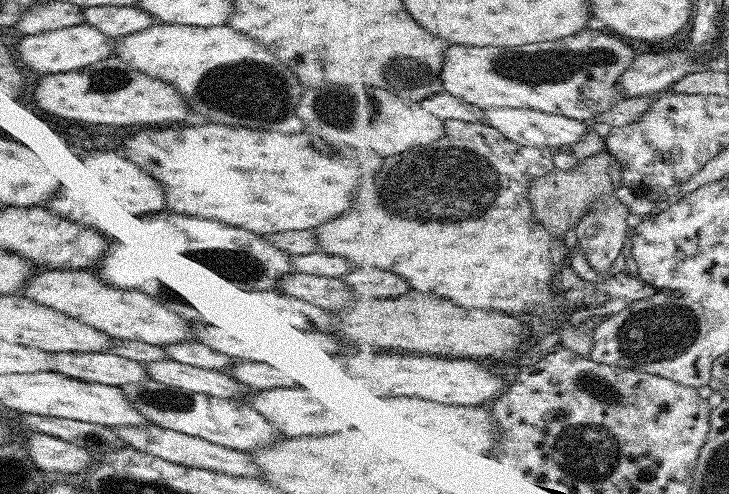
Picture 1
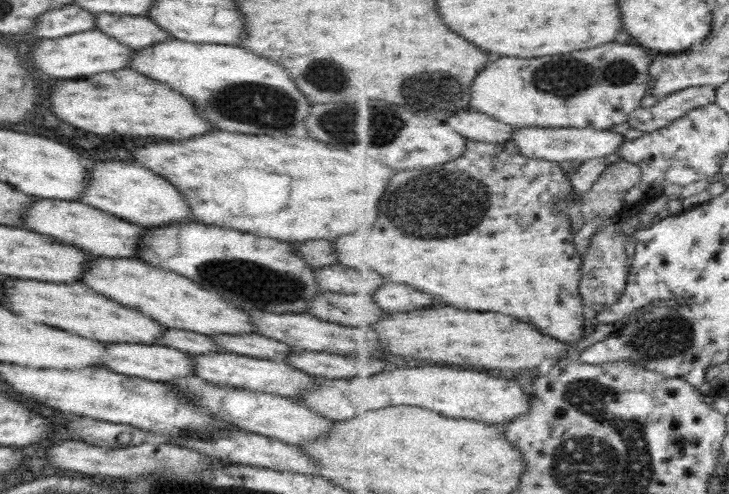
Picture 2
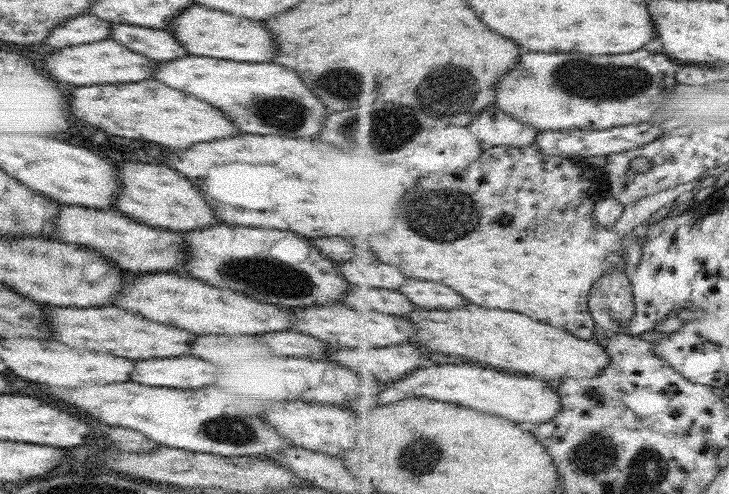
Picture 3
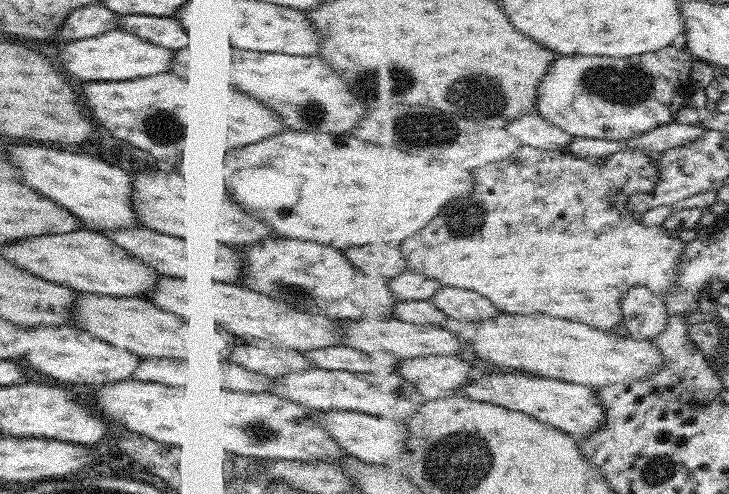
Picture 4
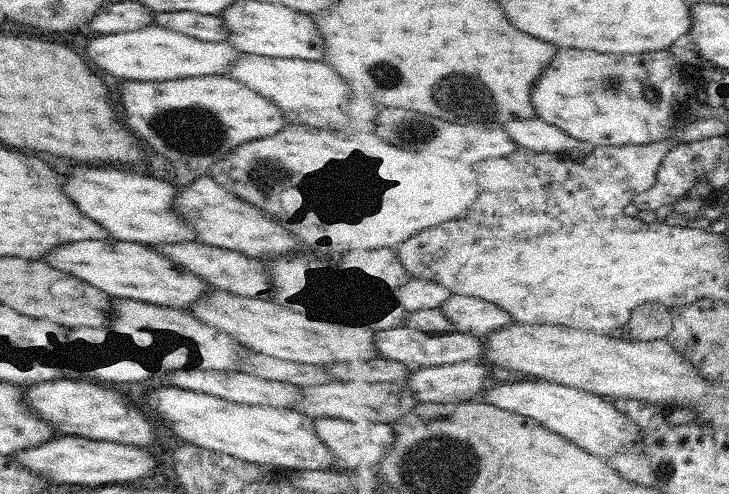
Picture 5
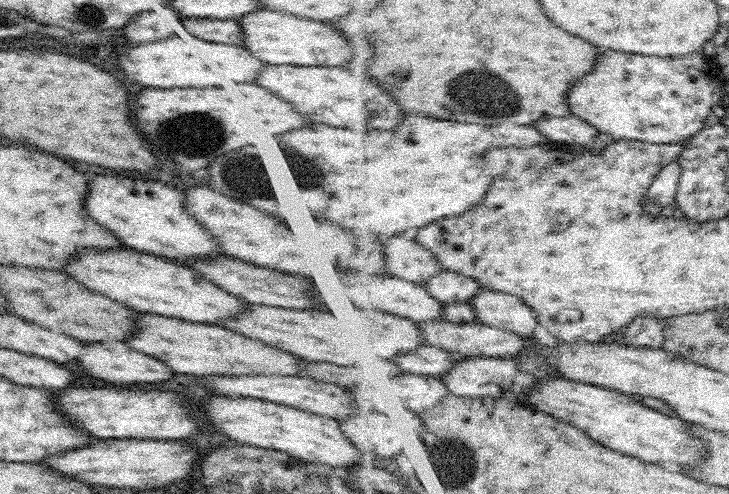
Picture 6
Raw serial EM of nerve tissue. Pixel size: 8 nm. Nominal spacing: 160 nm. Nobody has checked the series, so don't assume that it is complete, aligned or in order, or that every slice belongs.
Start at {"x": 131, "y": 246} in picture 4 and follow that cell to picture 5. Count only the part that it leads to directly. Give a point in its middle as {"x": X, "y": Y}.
{"x": 223, "y": 269}

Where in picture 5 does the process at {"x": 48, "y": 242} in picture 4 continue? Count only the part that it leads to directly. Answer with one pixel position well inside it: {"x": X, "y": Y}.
{"x": 124, "y": 270}

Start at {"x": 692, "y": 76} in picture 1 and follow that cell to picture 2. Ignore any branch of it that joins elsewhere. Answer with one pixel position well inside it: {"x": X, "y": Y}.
{"x": 674, "y": 107}

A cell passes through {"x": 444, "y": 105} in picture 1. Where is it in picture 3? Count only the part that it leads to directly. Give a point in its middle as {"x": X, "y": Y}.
{"x": 495, "y": 129}

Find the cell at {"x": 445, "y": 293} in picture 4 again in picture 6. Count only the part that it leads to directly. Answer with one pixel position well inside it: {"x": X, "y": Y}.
{"x": 494, "y": 309}

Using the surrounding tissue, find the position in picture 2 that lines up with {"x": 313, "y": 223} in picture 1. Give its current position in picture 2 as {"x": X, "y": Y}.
{"x": 313, "y": 230}

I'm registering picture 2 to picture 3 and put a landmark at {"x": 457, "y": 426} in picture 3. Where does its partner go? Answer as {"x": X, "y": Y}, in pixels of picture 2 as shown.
{"x": 457, "y": 429}

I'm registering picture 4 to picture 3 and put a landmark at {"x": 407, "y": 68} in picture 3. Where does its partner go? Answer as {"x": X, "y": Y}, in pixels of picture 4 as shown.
{"x": 422, "y": 71}

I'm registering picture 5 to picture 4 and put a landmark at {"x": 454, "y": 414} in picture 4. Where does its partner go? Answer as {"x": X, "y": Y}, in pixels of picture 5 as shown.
{"x": 429, "y": 417}

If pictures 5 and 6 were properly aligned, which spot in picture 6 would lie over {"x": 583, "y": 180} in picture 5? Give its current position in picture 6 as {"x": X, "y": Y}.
{"x": 594, "y": 170}

